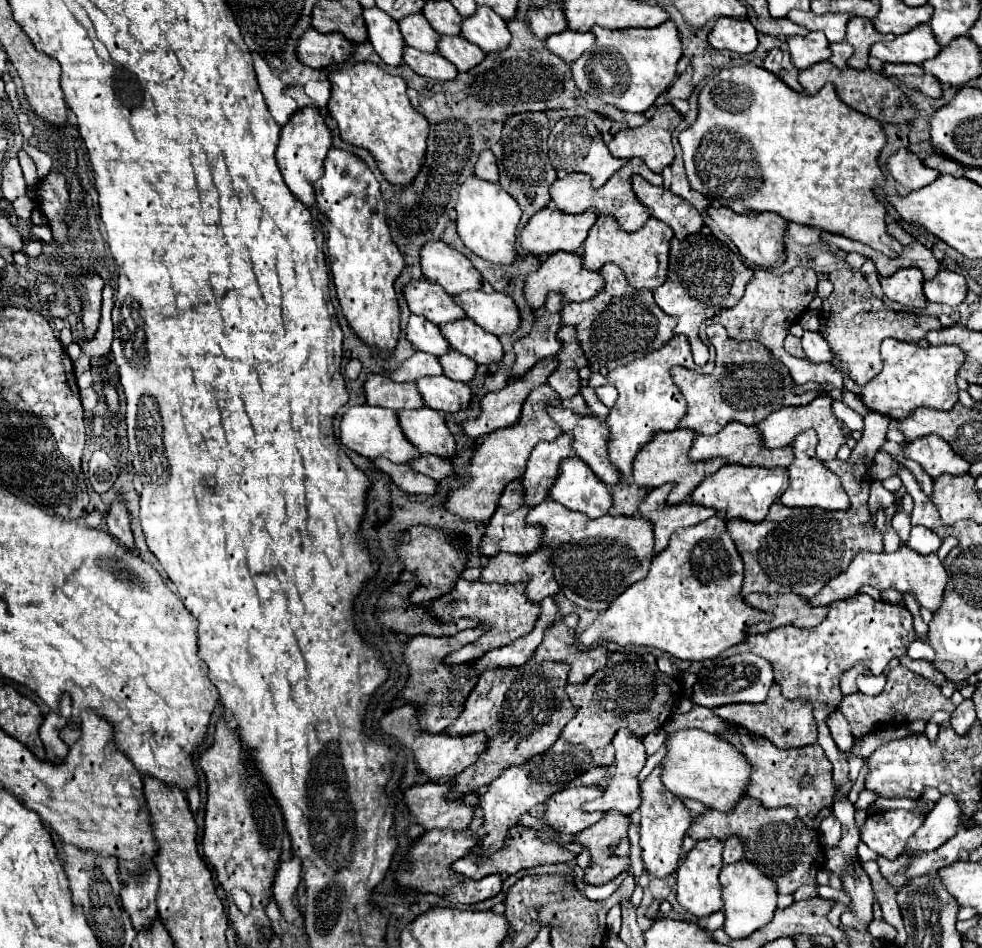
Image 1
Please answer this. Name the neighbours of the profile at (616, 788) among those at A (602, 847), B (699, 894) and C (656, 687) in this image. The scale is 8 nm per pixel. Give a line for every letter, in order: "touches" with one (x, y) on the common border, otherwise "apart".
A: touches (618, 813)
B: apart
C: touches (615, 734)

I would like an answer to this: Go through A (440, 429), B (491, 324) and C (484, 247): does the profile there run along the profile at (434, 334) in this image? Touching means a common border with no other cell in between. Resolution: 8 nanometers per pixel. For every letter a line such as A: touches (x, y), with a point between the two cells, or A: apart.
A: apart
B: apart
C: apart

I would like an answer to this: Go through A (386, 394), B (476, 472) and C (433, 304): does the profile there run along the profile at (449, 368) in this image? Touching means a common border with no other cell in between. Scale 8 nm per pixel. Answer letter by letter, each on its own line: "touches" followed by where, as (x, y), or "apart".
A: apart
B: apart
C: apart

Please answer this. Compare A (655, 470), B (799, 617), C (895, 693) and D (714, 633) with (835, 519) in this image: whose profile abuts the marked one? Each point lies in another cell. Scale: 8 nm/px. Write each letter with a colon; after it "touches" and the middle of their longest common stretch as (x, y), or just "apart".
A: apart
B: touches (777, 594)
C: apart
D: touches (739, 557)

